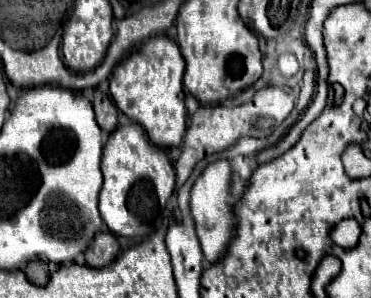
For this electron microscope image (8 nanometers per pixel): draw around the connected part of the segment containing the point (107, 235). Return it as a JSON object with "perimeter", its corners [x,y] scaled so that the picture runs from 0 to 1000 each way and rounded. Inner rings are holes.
{"perimeter":[[[261,779],[251,812],[240,819],[240,839],[229,839],[235,893],[251,893],[251,899],[288,893],[294,879],[310,872],[315,852],[321,852],[321,812],[315,812],[310,785],[305,779]]]}

